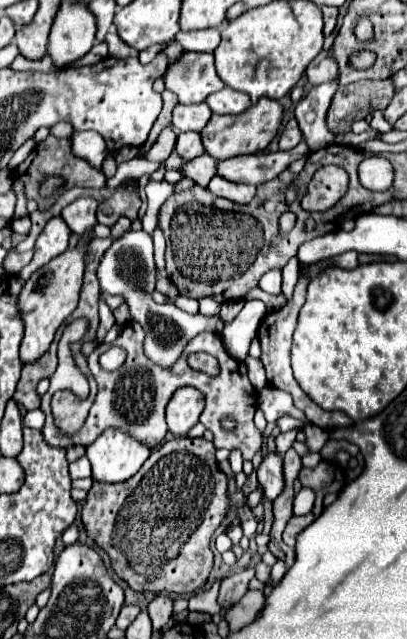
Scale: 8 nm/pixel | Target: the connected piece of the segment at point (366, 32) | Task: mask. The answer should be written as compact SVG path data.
M361 17L361 19L357 19L357 23L355 23L355 37L357 37L357 41L365 41L365 43L369 43L369 41L373 41L373 25L369 23L369 19L365 19L365 17Z

